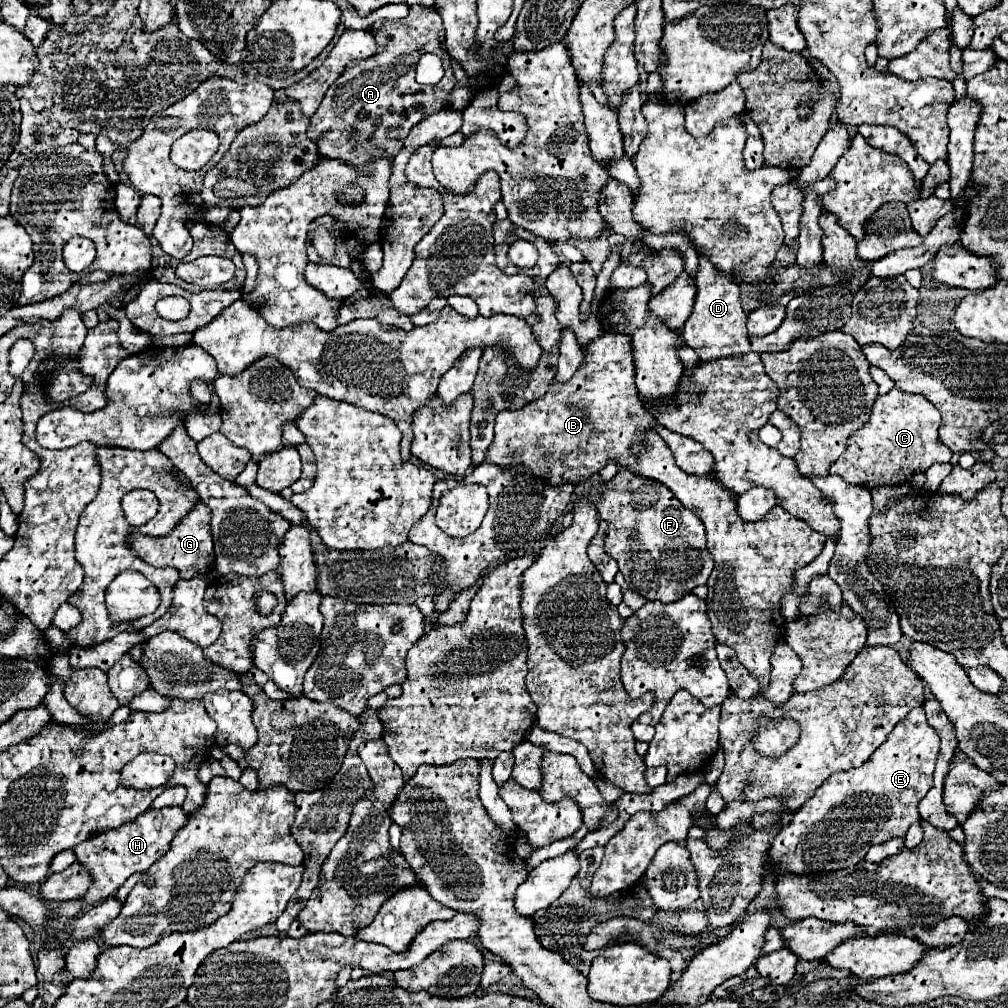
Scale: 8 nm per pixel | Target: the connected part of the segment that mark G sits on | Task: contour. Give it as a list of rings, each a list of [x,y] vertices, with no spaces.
[[[196,502],[194,508],[174,526],[174,530],[166,536],[144,536],[136,534],[130,538],[130,546],[138,558],[158,568],[176,568],[180,570],[180,578],[196,578],[206,576],[206,572],[214,566],[214,550],[210,536],[210,516],[212,510],[204,502]]]

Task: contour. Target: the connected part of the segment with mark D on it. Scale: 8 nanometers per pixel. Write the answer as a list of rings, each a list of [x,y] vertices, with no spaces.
[[[700,256],[700,270],[696,276],[696,302],[690,318],[682,328],[684,342],[692,346],[702,362],[714,362],[718,358],[744,356],[750,352],[750,340],[744,330],[746,312],[740,306],[740,288],[734,278],[722,278],[722,274]]]

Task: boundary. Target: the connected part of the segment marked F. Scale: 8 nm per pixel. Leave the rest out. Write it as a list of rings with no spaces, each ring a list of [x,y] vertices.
[[[620,466],[618,474],[610,482],[606,482],[606,490],[602,494],[602,500],[598,502],[598,518],[610,524],[608,536],[604,540],[604,550],[618,562],[618,568],[624,574],[630,590],[638,592],[648,600],[660,600],[666,604],[680,600],[682,596],[690,594],[696,586],[706,584],[714,562],[706,548],[704,524],[692,510],[686,510],[682,506],[682,502],[672,494],[668,486],[652,478],[636,476],[630,466]]]

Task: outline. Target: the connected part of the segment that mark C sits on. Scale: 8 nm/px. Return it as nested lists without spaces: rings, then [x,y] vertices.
[[[894,388],[886,396],[876,398],[870,420],[852,434],[846,452],[830,466],[830,474],[838,474],[846,482],[864,488],[910,482],[916,472],[926,472],[936,462],[950,462],[952,452],[940,442],[938,426],[940,414],[932,402]]]

